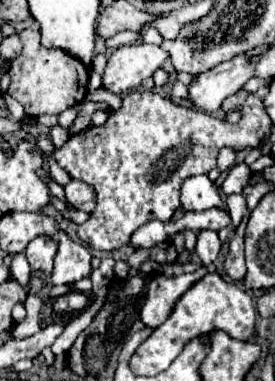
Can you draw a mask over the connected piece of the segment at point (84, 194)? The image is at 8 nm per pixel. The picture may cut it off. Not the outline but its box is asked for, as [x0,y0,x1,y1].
[66,180,96,212]

